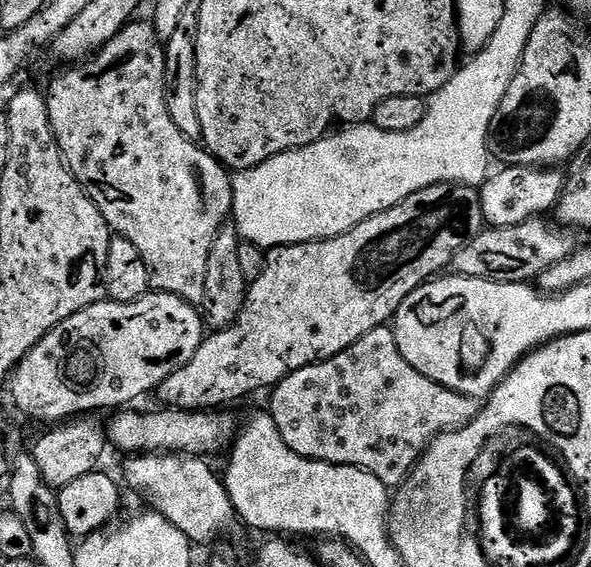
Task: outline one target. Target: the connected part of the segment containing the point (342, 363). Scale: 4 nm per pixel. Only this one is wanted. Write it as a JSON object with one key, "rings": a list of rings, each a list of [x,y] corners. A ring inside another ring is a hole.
{"rings":[[[387,325],[365,333],[365,337],[337,353],[337,357],[291,372],[270,395],[269,414],[293,453],[322,463],[359,467],[373,473],[388,489],[398,488],[438,435],[465,426],[470,419],[477,418],[481,410],[480,404],[468,395],[437,385],[429,381],[429,377],[417,373],[417,369],[401,357],[395,332]]]}

